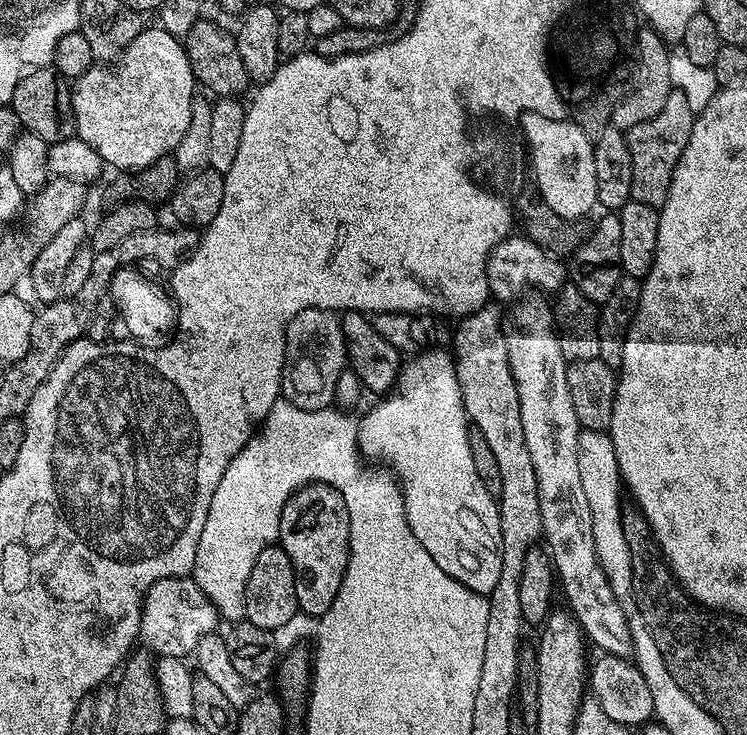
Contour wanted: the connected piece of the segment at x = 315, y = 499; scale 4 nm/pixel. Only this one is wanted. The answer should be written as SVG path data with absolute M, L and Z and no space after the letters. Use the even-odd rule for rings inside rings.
M307 484L292 493L290 499L286 502L286 506L282 506L282 514L280 515L280 538L278 541L280 547L286 550L286 554L292 563L294 570L294 590L296 591L296 606L301 613L304 612L313 618L319 618L326 614L326 610L330 610L330 606L334 602L334 598L338 594L338 590L342 586L342 578L346 574L346 566L348 565L348 551L350 550L350 514L346 510L346 502L342 498L342 494L338 490L334 490L331 484Z

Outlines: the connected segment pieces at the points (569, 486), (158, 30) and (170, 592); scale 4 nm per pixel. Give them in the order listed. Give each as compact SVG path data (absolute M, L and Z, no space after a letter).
M520 298L515 301L516 305L512 308L512 324L516 329L507 333L508 338L508 361L510 362L510 370L514 374L514 382L518 386L518 398L520 399L520 413L522 414L522 434L526 438L526 450L530 450L530 460L534 462L534 474L538 478L538 494L540 495L540 513L542 514L542 522L544 530L542 533L543 543L546 545L547 551L552 557L554 571L558 577L559 591L564 591L564 596L568 599L566 605L567 611L575 618L579 624L581 631L588 634L589 638L597 644L604 652L609 652L612 658L628 658L632 656L632 635L630 634L630 626L628 625L628 612L625 605L617 599L614 590L610 586L610 582L606 578L606 570L602 570L599 560L596 559L596 543L594 542L594 518L590 514L590 502L586 498L584 487L582 486L582 470L580 469L580 433L582 431L578 422L578 414L574 414L574 401L570 399L570 385L566 382L566 370L569 361L564 359L562 354L562 346L560 345L560 337L557 329L554 327L554 308L551 303L548 304L544 300L524 300L528 298Z
M152 26L145 27L144 31L138 34L138 38L134 38L134 42L130 42L130 46L126 46L126 50L107 66L93 66L88 68L80 77L74 80L71 89L72 117L76 123L75 135L82 142L86 142L86 146L93 148L99 154L100 159L104 161L105 165L112 167L113 164L113 169L133 170L146 168L158 158L162 158L176 151L176 147L181 142L182 136L190 124L192 101L198 96L196 88L198 89L198 81L196 75L192 73L192 60L178 37L159 26L153 26L153 28Z
M171 576L154 582L144 596L143 610L140 613L139 641L157 657L169 656L184 660L195 653L198 642L204 636L217 631L216 608L202 594L196 581L188 576Z

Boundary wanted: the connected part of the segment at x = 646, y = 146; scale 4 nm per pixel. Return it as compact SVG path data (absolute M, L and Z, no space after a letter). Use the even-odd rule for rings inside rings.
M674 90L666 98L662 110L650 118L650 122L638 122L638 126L627 129L628 149L630 150L630 190L632 199L646 206L659 210L670 194L670 182L674 178L674 170L686 150L686 142L690 142L690 134L694 130L697 113L690 110L686 103L686 94Z

